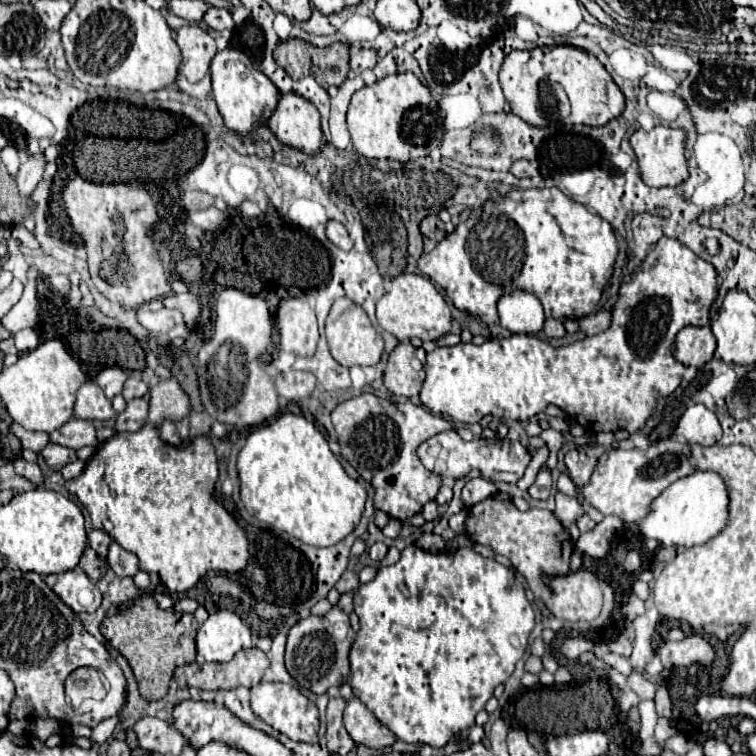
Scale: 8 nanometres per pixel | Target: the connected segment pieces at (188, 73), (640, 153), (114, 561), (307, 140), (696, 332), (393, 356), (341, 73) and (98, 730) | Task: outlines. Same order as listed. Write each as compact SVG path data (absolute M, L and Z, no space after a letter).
M186 25L178 29L176 43L182 51L182 75L190 83L198 83L210 69L210 61L216 55L216 41L204 29Z
M656 125L650 133L638 129L630 137L630 147L636 153L640 177L646 185L650 185L650 187L674 187L674 185L680 185L682 181L688 179L684 141L686 141L686 135L682 129L670 129L670 127L660 127L660 125Z
M112 541L110 551L108 551L108 565L114 569L116 575L120 577L134 577L138 573L138 557L124 547L120 547L116 541Z
M296 93L282 95L276 111L268 119L276 139L292 149L314 155L322 147L322 129L318 109Z
M684 327L676 337L674 357L692 367L702 367L716 351L716 337L710 327Z
M400 343L388 357L386 369L384 369L384 385L394 395L414 397L420 393L424 377L422 371L414 371L410 367L412 357L416 357L418 349L410 343Z
M288 39L278 43L274 59L292 79L314 75L324 89L330 85L342 85L348 75L348 45L344 43L318 49L300 39Z
M118 717L104 719L100 725L96 725L96 727L92 729L92 737L90 737L90 741L92 741L92 743L104 743L104 741L108 741L108 737L112 735L116 723L118 723Z

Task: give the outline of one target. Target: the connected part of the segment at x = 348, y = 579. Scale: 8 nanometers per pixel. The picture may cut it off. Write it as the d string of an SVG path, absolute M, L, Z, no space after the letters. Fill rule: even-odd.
M346 569L344 575L340 577L340 581L336 583L336 589L338 589L340 593L348 593L348 591L354 591L354 589L358 589L358 587L360 587L358 575L356 575L354 571L350 571L350 569Z

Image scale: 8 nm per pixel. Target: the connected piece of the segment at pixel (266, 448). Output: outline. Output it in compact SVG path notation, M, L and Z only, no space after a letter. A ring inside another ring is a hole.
M284 413L278 419L254 429L246 445L238 453L238 479L240 479L240 499L246 511L258 521L272 523L262 525L252 517L238 517L238 523L248 523L258 529L268 529L272 533L284 533L284 541L292 535L304 545L330 547L352 533L362 517L366 491L364 487L350 479L342 469L340 461L328 449L328 441L302 415Z

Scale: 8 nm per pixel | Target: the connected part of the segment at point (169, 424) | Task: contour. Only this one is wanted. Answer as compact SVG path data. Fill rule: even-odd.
M166 420L164 423L162 423L160 435L162 440L174 446L179 446L182 442L180 436L178 436L179 434L177 432L175 423L170 420Z

